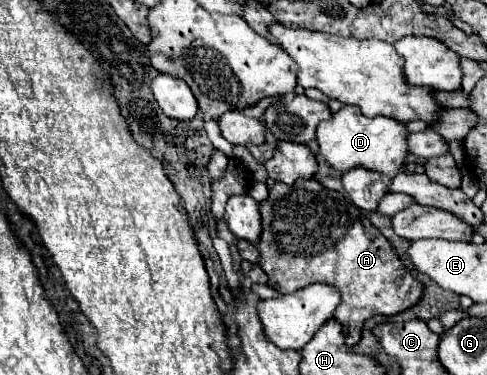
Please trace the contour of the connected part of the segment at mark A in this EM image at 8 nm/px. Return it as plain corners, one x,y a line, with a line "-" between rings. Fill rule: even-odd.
317,180
295,182
293,186
281,186
281,182
275,182
269,190
269,198
261,204
261,220
263,232
257,248
263,256
259,266
263,266
265,274
269,276
269,286
281,294
291,294
293,290
315,282
325,282
339,288
341,304
335,310
335,318
343,326
347,346
355,346
361,340
361,328
367,318
375,314
399,314
415,306
423,294
423,284
405,268
389,240
373,224
369,224
369,220
363,222
361,210
355,208
351,200
347,200
341,192
325,188

